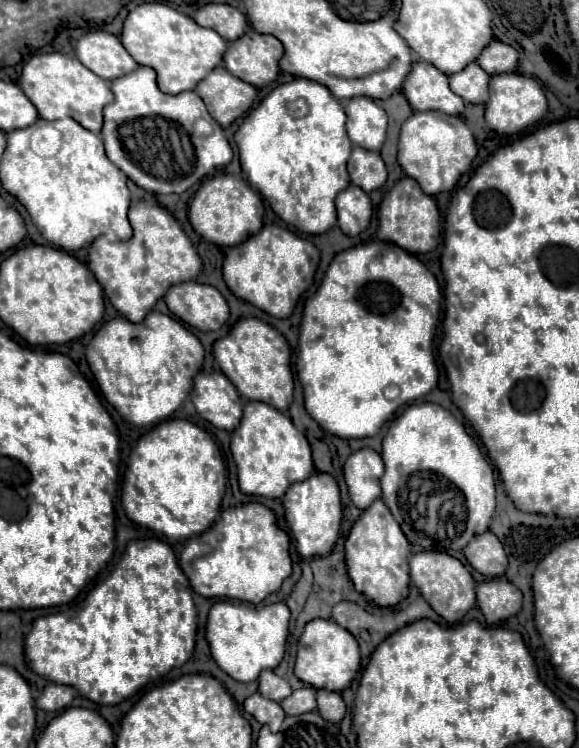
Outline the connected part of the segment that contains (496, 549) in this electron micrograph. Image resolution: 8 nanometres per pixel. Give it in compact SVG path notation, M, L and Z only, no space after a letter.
M491 530L471 538L463 554L469 560L469 564L485 576L503 576L507 570L505 548Z

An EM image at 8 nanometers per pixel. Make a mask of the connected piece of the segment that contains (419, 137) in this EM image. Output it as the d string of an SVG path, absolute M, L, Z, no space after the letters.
M413 112L399 132L399 164L407 176L415 178L423 186L425 194L439 194L451 190L459 176L469 170L477 146L473 132L459 116L447 116L443 112Z

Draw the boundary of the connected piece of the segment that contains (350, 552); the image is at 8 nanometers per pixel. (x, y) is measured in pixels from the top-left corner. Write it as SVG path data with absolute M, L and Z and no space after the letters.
M377 498L367 510L361 512L345 540L347 576L353 582L355 590L361 592L371 604L379 608L397 606L401 600L409 596L409 552L411 544L405 538L401 526L395 522L385 502Z

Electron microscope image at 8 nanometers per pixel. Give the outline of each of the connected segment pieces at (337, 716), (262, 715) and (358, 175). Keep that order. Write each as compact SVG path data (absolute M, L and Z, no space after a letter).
M325 688L317 690L317 708L319 708L319 714L323 714L323 718L327 718L329 722L341 722L345 714L345 702L341 694Z
M259 692L251 694L247 700L245 700L245 710L249 714L253 714L261 724L267 724L273 732L279 730L283 718L285 718L285 712L281 708L279 702L273 702L265 696L261 696Z
M359 146L353 148L351 158L347 162L347 170L351 176L351 184L363 188L365 192L377 190L387 180L387 170L377 152L363 150Z

